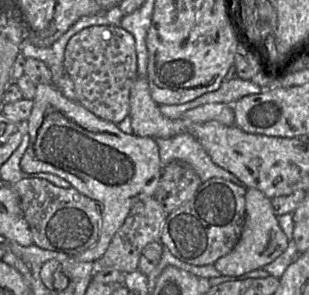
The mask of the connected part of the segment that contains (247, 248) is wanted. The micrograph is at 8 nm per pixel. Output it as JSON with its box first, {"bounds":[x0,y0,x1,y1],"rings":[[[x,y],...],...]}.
{"bounds":[213,188,289,276],"rings":[[[249,188],[246,189],[245,203],[245,219],[237,244],[231,252],[213,264],[222,275],[239,276],[263,269],[280,256],[289,245],[289,239],[280,227],[271,199],[258,189]]]}

